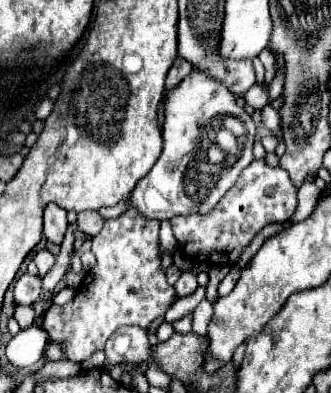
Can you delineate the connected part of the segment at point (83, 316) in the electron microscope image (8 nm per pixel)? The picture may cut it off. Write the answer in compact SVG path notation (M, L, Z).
M128 209L116 219L108 219L98 235L92 237L96 265L88 271L76 297L58 307L50 305L42 327L64 351L64 359L84 363L92 353L102 351L106 339L122 325L140 325L144 329L170 309L176 291L168 285L160 265L160 221L148 219L136 209Z

